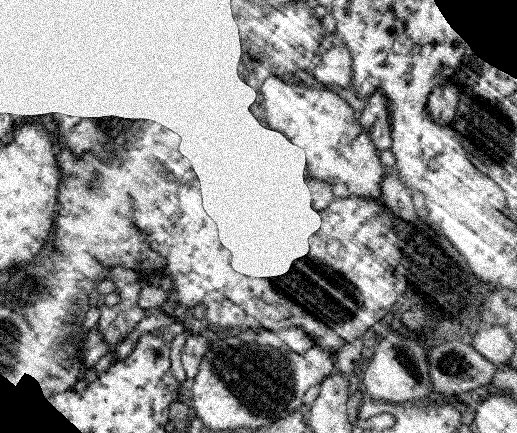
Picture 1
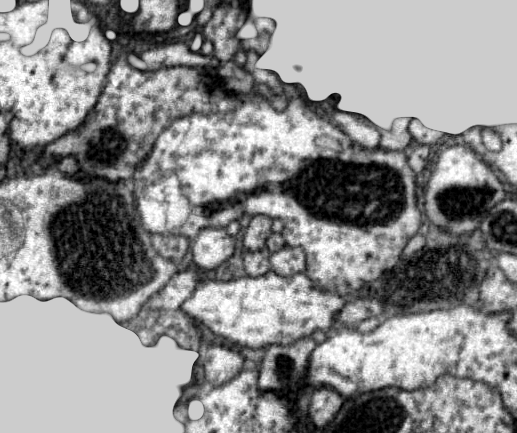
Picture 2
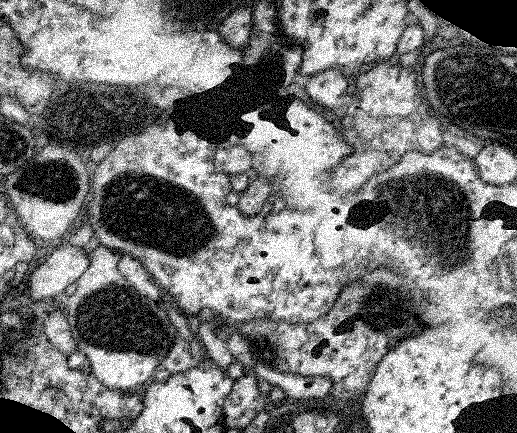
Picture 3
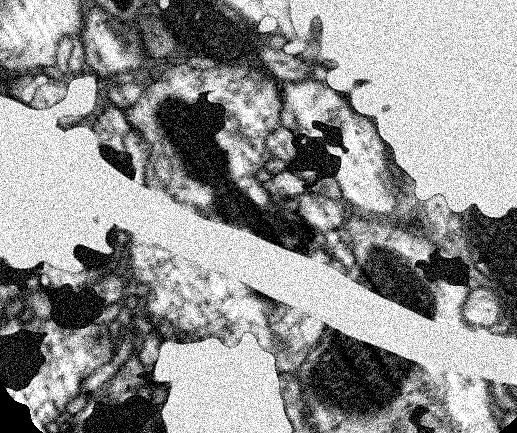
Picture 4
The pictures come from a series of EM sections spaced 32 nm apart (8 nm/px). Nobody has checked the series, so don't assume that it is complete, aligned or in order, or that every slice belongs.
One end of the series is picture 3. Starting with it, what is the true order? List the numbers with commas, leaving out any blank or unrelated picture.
3, 2, 1, 4

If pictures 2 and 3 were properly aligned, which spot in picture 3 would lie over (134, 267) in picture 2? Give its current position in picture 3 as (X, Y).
(395, 200)

